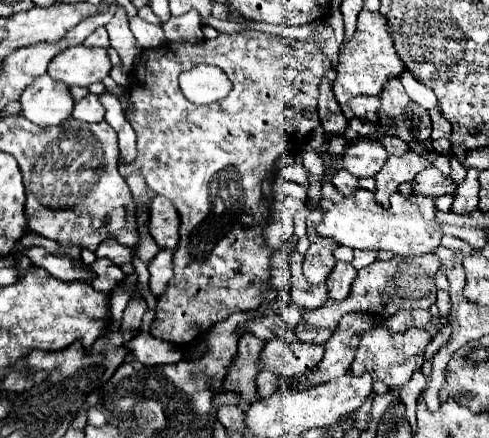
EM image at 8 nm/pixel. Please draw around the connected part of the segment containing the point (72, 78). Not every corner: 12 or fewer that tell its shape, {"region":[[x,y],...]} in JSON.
{"region":[[69,46],[49,62],[49,76],[89,86],[109,76],[107,48]]}

